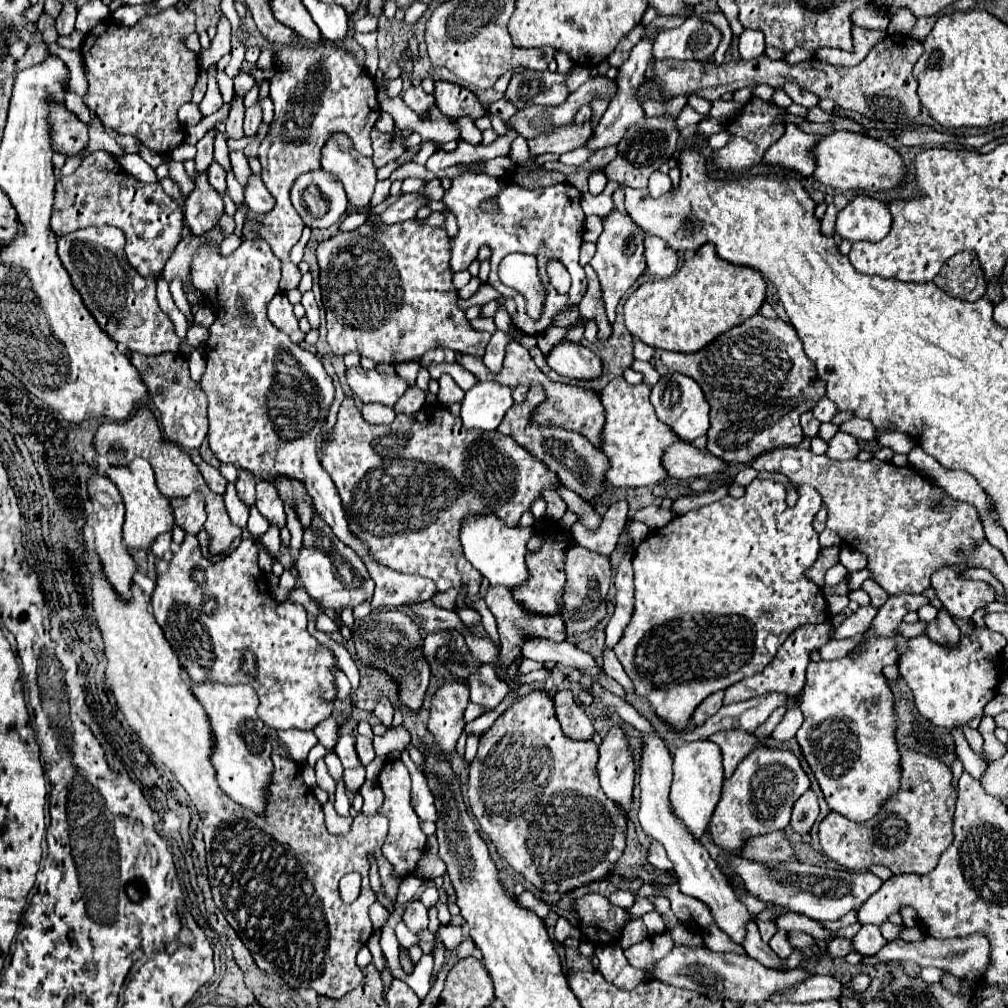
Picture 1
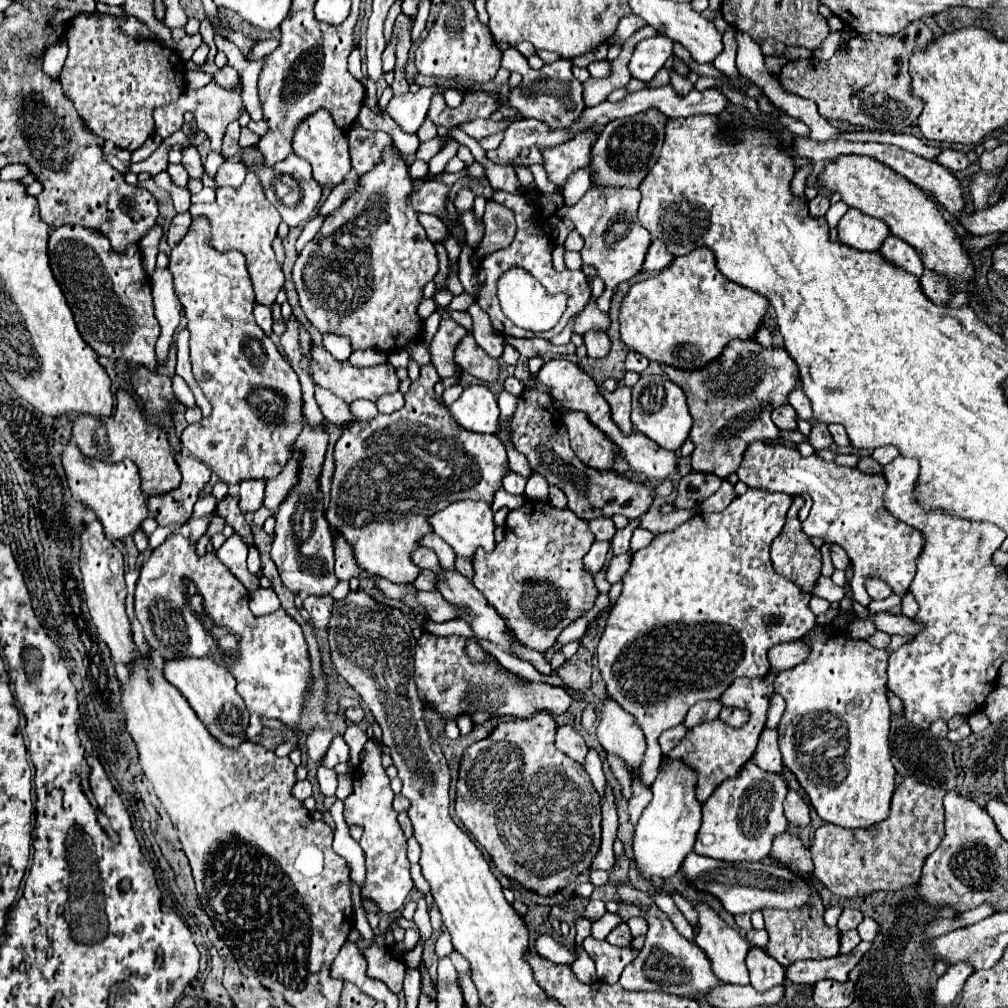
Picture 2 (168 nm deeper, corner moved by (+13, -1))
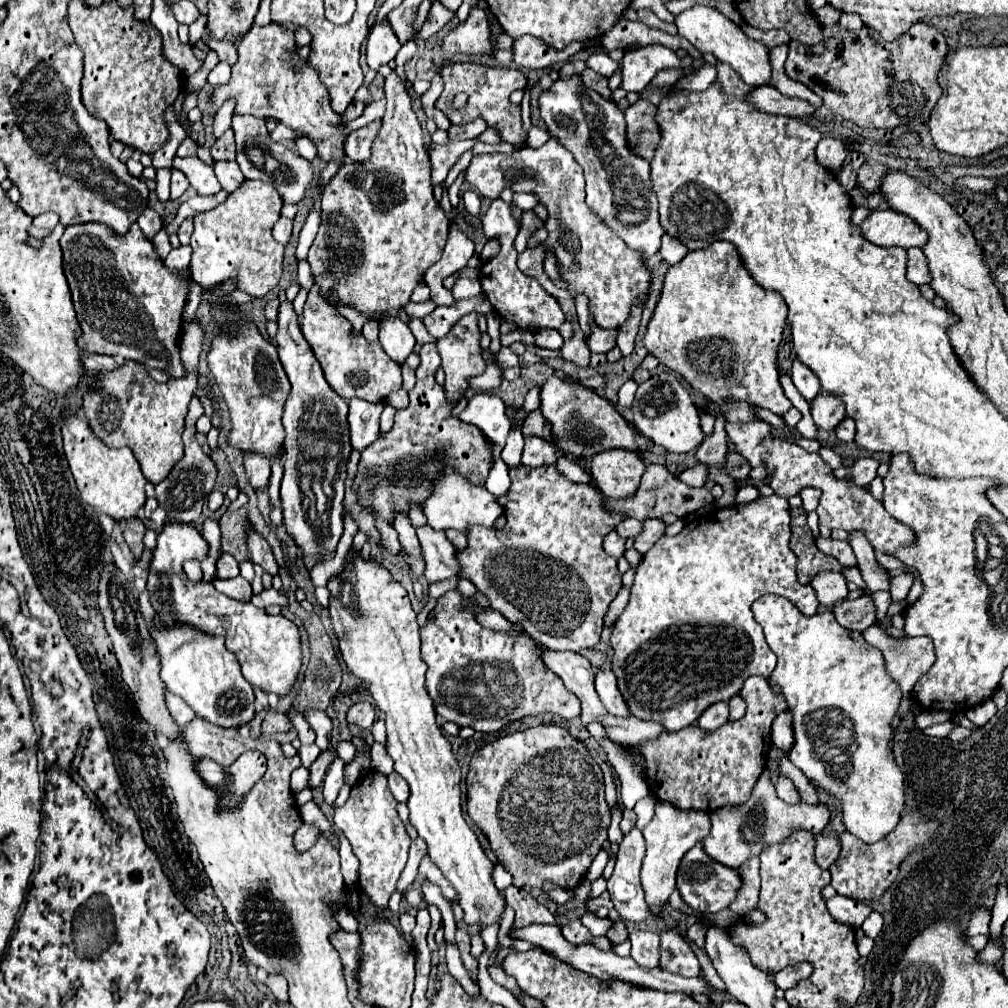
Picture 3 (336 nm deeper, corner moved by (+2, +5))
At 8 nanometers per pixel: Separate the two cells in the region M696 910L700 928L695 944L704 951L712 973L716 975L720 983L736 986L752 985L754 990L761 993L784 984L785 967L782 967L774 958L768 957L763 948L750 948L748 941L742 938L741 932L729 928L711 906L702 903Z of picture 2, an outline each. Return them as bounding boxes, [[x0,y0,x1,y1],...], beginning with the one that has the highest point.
[[695,903,750,986],[746,948,785,993]]

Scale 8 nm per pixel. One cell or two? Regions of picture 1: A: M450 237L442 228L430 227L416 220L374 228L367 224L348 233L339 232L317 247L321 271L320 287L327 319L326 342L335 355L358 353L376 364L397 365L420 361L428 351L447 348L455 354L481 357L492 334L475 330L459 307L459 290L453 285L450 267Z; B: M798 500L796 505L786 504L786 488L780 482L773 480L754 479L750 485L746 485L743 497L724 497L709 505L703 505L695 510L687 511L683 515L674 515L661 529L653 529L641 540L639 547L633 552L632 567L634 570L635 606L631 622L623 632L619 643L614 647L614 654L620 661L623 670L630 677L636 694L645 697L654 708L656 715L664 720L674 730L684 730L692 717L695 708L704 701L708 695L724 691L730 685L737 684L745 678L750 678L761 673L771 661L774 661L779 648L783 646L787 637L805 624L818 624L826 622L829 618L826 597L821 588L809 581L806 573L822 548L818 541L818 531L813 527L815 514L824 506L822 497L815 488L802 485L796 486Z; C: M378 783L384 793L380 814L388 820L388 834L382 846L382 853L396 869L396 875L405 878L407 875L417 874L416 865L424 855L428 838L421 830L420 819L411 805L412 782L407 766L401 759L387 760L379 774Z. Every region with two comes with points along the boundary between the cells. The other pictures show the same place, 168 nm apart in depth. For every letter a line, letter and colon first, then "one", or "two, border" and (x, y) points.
A: one
B: one
C: one

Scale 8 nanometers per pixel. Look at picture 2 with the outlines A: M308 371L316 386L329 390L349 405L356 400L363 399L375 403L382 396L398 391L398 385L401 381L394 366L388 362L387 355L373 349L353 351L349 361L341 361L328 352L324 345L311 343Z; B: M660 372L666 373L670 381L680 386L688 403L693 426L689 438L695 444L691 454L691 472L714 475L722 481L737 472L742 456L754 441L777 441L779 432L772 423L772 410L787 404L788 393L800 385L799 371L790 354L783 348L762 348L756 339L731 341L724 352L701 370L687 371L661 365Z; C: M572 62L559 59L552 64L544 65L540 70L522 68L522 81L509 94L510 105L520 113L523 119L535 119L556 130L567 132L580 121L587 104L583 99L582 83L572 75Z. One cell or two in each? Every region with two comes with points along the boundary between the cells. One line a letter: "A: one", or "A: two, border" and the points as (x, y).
A: two, border (349, 361), (360, 367), (387, 361)
B: one
C: one

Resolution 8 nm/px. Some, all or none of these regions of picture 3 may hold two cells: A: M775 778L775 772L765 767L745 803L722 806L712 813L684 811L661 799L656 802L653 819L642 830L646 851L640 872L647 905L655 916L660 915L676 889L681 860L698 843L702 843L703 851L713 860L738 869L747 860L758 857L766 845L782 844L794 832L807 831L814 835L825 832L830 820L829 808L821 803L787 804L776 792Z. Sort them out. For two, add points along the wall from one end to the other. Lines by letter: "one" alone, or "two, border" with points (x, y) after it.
A: two, border (710, 813), (710, 828), (701, 840), (702, 842)

